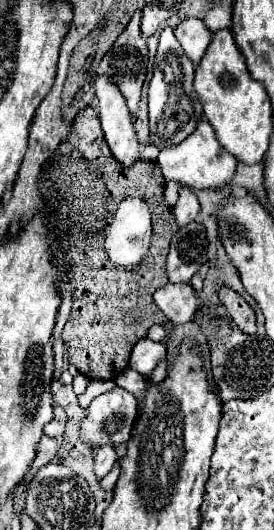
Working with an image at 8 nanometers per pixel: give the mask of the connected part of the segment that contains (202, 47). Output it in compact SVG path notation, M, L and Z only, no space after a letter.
M196 17L184 19L176 27L174 33L176 33L176 39L180 41L184 53L188 55L188 59L194 65L198 65L202 55L204 55L204 51L206 51L206 47L208 47L208 43L210 43L210 39L212 39L212 33L204 27L202 19L196 19Z

